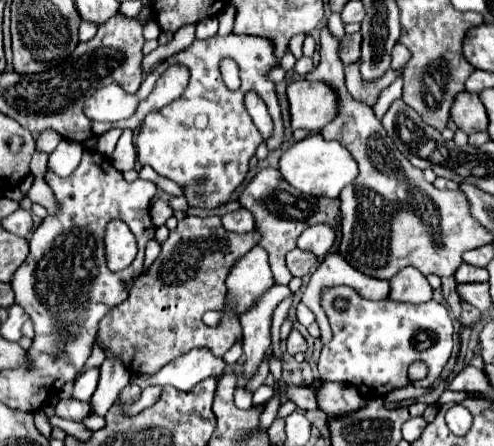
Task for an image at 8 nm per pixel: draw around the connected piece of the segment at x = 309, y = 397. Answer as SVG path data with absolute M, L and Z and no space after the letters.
M286 385L286 399L296 403L300 409L314 409L316 407L316 399L314 399L314 391L308 387L298 387L298 385Z

